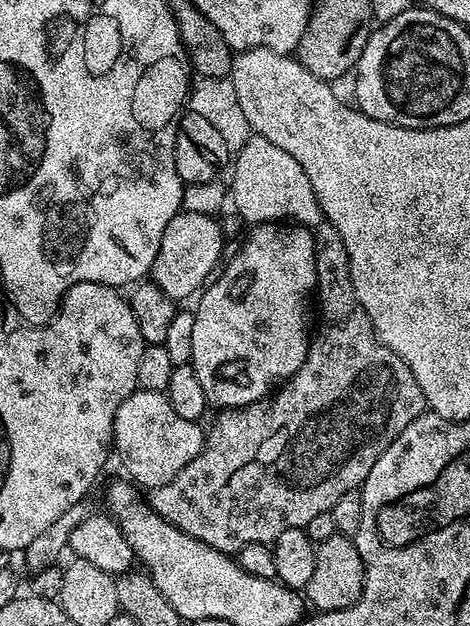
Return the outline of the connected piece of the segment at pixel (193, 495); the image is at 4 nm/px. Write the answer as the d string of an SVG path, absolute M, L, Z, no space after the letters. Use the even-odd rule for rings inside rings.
M322 222L313 232L313 241L315 242L315 274L317 275L315 304L316 307L317 304L321 307L321 321L318 324L316 321L303 366L299 366L299 370L291 379L286 380L276 391L258 404L249 404L246 408L227 408L218 411L213 425L205 432L205 445L201 447L196 458L187 462L187 466L183 466L183 470L179 470L179 474L175 474L171 482L167 482L167 486L151 488L147 492L149 505L153 507L155 514L159 514L179 530L199 538L199 542L207 542L207 546L215 546L215 550L226 554L240 552L244 544L272 545L273 540L279 538L279 534L283 534L283 530L305 528L307 522L311 522L311 518L330 512L335 502L343 498L343 494L360 489L365 483L367 474L371 474L371 466L379 462L379 454L383 454L383 450L387 450L387 446L391 446L391 442L395 442L395 438L399 438L399 434L403 434L403 430L407 430L407 426L411 426L411 422L415 422L415 418L419 418L427 408L423 390L419 390L419 382L415 382L415 374L411 374L409 367L378 338L371 326L371 318L367 318L363 306L359 306L355 298L347 246L343 246L343 238L339 238L339 230L335 230L335 226L331 226L328 222Z

